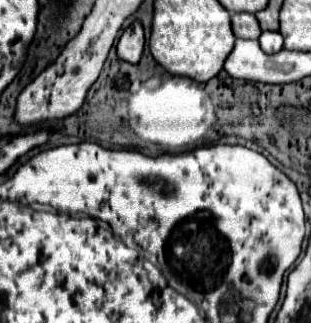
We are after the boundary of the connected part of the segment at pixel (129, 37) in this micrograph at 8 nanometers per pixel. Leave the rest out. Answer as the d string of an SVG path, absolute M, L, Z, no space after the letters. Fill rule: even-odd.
M134 23L132 27L128 27L122 33L122 37L116 45L116 53L118 53L120 61L136 65L142 57L142 51L144 51L144 31L142 31L140 23Z

